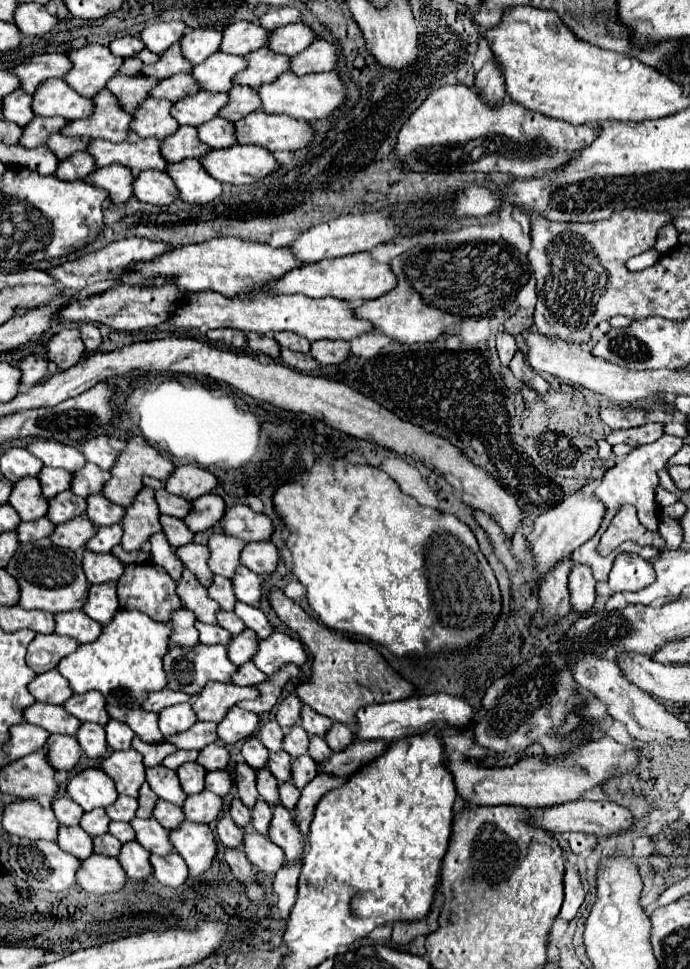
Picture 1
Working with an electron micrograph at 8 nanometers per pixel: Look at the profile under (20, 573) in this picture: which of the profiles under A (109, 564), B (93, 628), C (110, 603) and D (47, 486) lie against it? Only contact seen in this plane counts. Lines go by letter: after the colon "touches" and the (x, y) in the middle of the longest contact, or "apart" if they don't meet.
A: touches (83, 569)
B: touches (68, 611)
C: touches (86, 596)
D: apart

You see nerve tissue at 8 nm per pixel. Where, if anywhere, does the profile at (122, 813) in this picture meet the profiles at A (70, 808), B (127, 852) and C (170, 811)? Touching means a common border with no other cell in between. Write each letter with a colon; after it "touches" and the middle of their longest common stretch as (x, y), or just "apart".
A: apart
B: apart
C: apart

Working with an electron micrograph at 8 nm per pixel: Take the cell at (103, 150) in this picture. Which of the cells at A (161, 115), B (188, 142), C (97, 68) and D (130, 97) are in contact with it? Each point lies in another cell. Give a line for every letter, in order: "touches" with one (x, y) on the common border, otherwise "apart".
A: touches (144, 136)
B: touches (160, 153)
C: apart
D: apart

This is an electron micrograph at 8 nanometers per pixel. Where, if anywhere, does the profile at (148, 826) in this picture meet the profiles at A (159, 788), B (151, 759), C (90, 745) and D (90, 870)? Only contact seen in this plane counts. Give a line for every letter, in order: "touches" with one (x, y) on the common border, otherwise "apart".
A: apart
B: apart
C: apart
D: apart

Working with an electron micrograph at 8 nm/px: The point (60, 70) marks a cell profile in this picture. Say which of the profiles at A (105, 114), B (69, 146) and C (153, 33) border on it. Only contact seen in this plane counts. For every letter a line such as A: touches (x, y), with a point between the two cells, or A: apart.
A: apart
B: apart
C: apart

